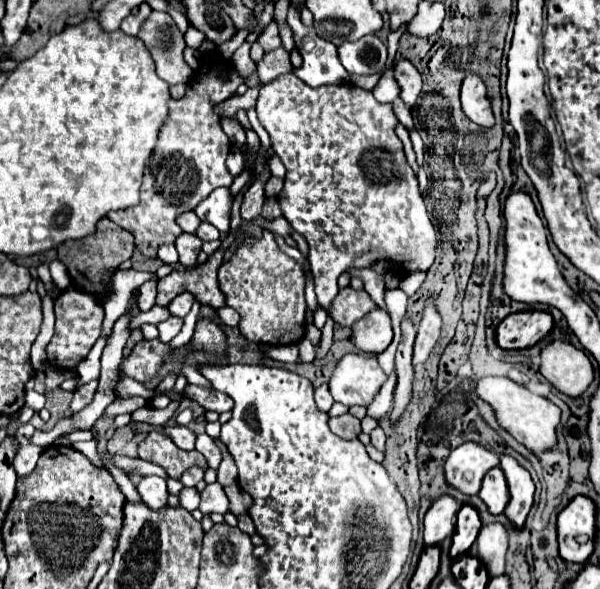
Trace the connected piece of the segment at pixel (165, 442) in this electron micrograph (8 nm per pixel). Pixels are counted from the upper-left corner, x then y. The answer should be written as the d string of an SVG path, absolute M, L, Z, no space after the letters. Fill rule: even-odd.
M151 431L139 445L139 457L161 465L171 479L181 479L183 471L193 465L207 467L207 461L199 451L183 451L169 437L161 435L158 431Z

